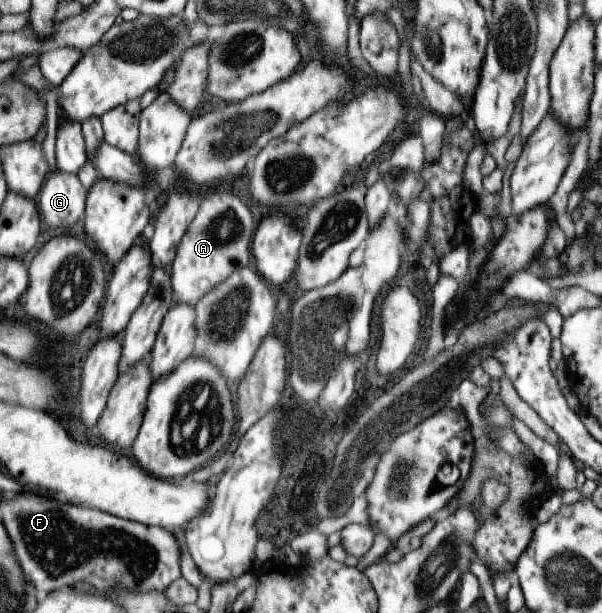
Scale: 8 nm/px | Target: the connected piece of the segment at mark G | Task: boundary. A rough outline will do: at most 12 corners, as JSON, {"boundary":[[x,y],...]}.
{"boundary":[[48,173],[35,198],[43,227],[73,226],[85,197],[77,174]]}

